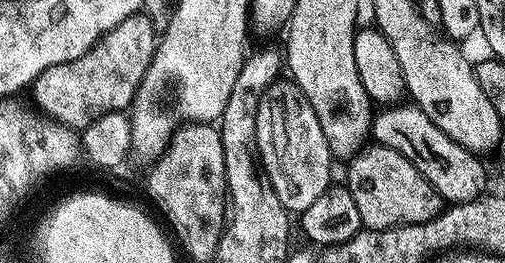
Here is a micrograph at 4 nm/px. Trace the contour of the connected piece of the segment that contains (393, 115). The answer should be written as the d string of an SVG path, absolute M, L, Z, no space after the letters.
M398 105L387 106L387 107L390 107L387 109L387 111L382 111L379 113L379 115L377 112L377 114L373 116L373 119L372 119L373 142L382 143L388 149L396 149L397 151L399 151L399 153L403 155L404 157L406 157L408 161L410 161L412 165L414 165L416 169L420 171L422 176L425 177L425 179L437 189L439 195L442 196L443 200L445 200L447 204L453 205L456 203L467 203L468 201L477 199L479 195L483 194L483 192L487 190L486 167L484 164L481 163L480 160L478 160L481 158L479 158L479 156L475 154L475 152L469 151L468 149L464 149L456 141L452 141L452 137L448 137L448 133L444 133L442 130L440 130L440 128L437 127L437 125L435 125L435 123L433 123L433 121L430 118L428 118L428 116L426 116L425 113L422 112L422 110L419 107L417 107L417 105L409 105L410 107L394 107L394 106L398 106Z

